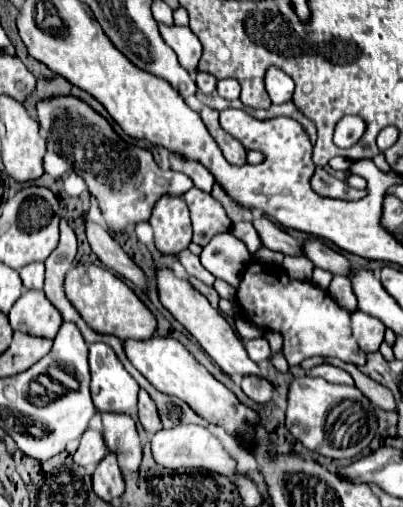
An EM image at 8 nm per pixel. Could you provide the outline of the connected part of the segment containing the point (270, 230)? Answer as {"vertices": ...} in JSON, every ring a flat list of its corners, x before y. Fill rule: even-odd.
{"vertices":[[263,216,259,220,253,220,253,226,255,226,263,246,267,246,275,252,283,252,285,256,303,256,303,244,299,240,295,240,293,236,289,236,283,228,279,228,269,218]]}

